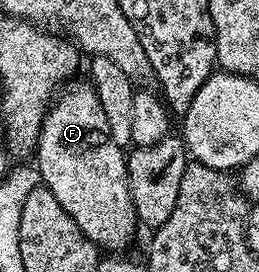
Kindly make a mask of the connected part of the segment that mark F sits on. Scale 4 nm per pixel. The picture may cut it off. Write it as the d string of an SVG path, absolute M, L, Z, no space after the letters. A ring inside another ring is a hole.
M70 83L57 94L51 104L44 123L42 134L38 136L36 150L36 168L42 176L42 185L56 195L60 207L72 215L76 227L80 227L83 235L94 242L102 251L126 251L134 241L134 232L140 229L140 222L136 215L136 207L132 203L132 191L128 183L126 170L127 154L123 146L111 140L108 133L108 119L104 119L104 109L100 107L100 99L96 95L93 85Z

